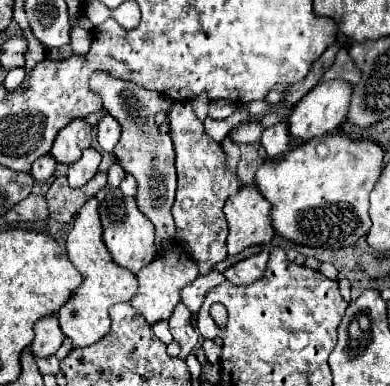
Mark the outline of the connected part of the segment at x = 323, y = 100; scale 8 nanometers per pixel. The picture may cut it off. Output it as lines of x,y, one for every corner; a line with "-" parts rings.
326,80
318,86
314,86
296,106
292,116
288,118
288,128
290,128
290,136
300,138
300,140
310,140
322,134
330,134
334,132
348,114
350,108
350,98
352,98
352,84
344,82
344,80

